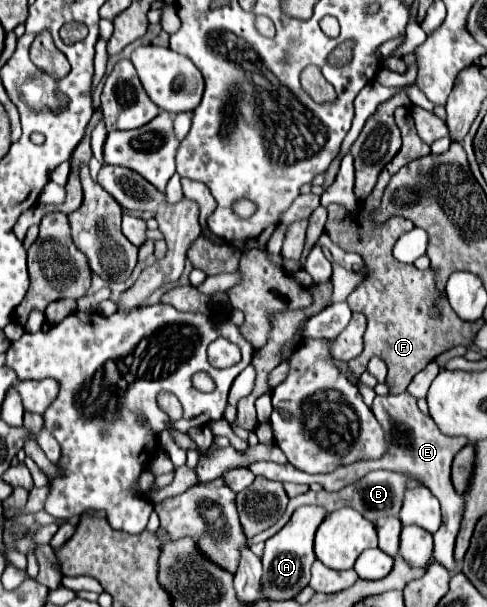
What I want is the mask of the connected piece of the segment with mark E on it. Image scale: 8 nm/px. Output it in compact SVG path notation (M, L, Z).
M403 392L403 394L387 394L387 396L375 396L373 400L373 414L375 418L379 420L379 424L383 426L385 434L387 434L387 440L389 440L389 452L381 458L381 460L365 460L361 464L349 464L345 468L337 468L337 472L331 472L331 474L305 474L297 468L293 468L291 464L275 464L275 462L253 462L249 464L247 468L255 474L255 476L263 476L263 478L269 478L269 480L279 480L279 482L301 482L301 484L313 484L313 482L319 482L325 486L327 492L337 492L357 480L361 480L361 476L365 476L367 472L371 470L393 470L393 472L401 472L405 476L411 476L419 482L423 482L435 496L437 500L441 502L441 514L443 514L443 524L441 528L433 534L433 540L435 540L435 552L433 552L433 558L445 566L451 574L457 574L461 572L457 562L455 562L455 556L453 556L453 548L455 548L455 538L457 538L457 532L459 532L459 522L461 522L461 514L463 514L463 500L461 496L455 492L449 476L451 476L451 462L453 462L453 456L469 444L469 440L465 436L445 436L439 432L439 428L433 424L433 420L429 420L429 416L425 416L417 404L417 400L409 394L409 392Z

